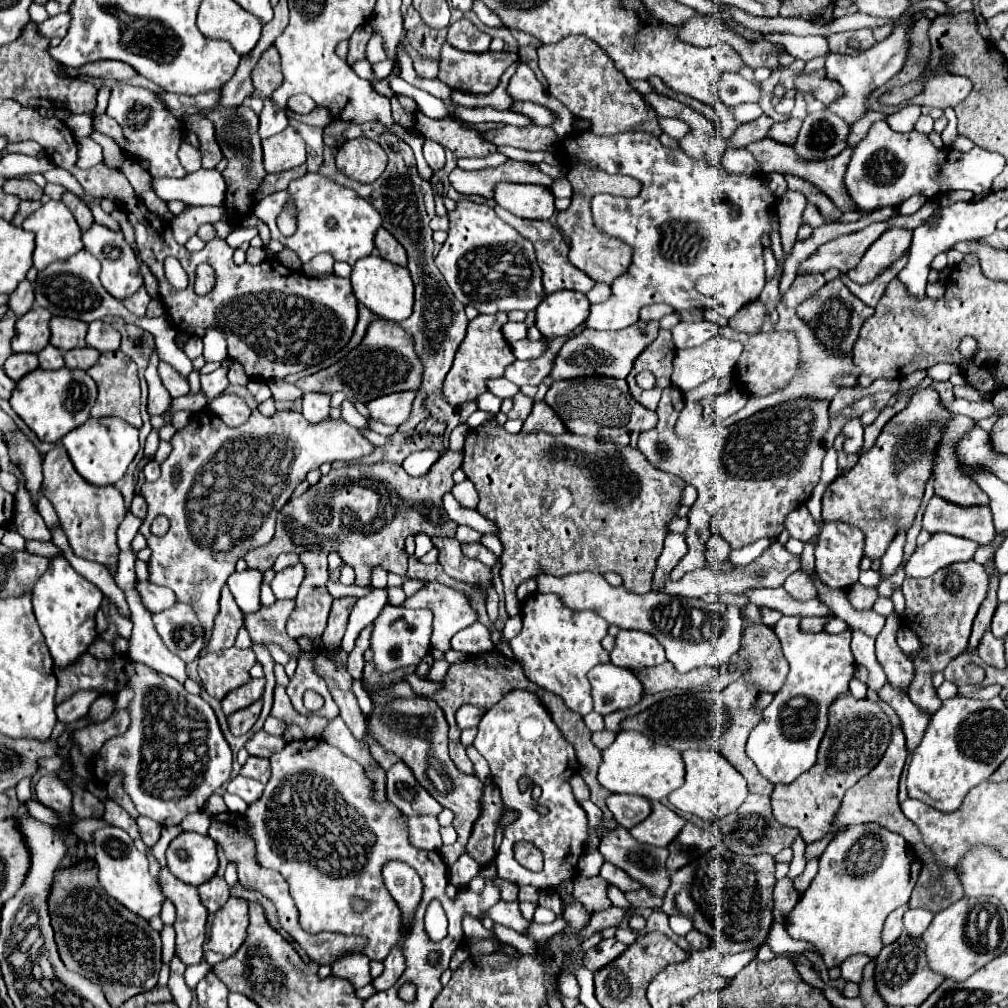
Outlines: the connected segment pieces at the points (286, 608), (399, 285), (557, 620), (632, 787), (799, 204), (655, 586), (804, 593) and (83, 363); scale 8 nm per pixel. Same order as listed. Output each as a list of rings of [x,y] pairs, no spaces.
[[[277,600],[273,606],[261,606],[255,614],[245,616],[245,626],[253,644],[277,644],[289,656],[299,658],[303,654],[301,646],[291,640],[285,632],[285,622],[295,608],[295,600]]]
[[[379,256],[361,258],[353,264],[351,284],[355,298],[383,320],[403,322],[413,312],[413,280],[409,276],[409,270],[403,266],[391,264]]]
[[[539,592],[525,598],[521,618],[523,630],[511,640],[511,648],[517,662],[525,668],[525,676],[537,686],[561,696],[573,712],[579,712],[581,716],[589,714],[593,710],[593,698],[587,672],[595,664],[609,662],[609,654],[601,646],[609,624],[593,610],[575,612],[569,610],[557,594]]]
[[[619,732],[615,742],[603,750],[603,762],[599,766],[597,780],[609,792],[639,794],[647,800],[663,800],[677,790],[685,780],[685,764],[681,754],[669,746],[655,744],[641,732]]]
[[[787,190],[777,202],[777,214],[779,214],[779,222],[781,222],[781,242],[783,242],[783,250],[789,252],[795,244],[799,224],[801,224],[801,214],[807,205],[807,199],[799,192],[791,192]]]
[[[669,534],[665,538],[665,548],[657,560],[657,570],[655,570],[652,582],[652,591],[660,591],[663,582],[667,580],[669,572],[677,566],[677,562],[687,554],[687,542],[683,534]]]
[[[803,570],[793,572],[793,574],[785,580],[783,588],[785,588],[791,596],[795,596],[795,600],[811,600],[811,598],[817,596],[817,590],[815,590],[811,578],[809,578]]]
[[[75,348],[65,352],[65,364],[67,368],[79,368],[79,370],[89,370],[97,360],[99,360],[99,352],[95,348]]]

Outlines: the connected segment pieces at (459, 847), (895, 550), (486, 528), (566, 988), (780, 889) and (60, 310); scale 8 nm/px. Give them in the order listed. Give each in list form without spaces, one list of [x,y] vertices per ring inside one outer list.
[[[393,698],[387,704],[373,704],[373,712],[367,716],[367,730],[369,734],[381,744],[381,748],[385,748],[387,752],[397,754],[413,772],[415,780],[419,780],[419,784],[445,808],[455,812],[455,820],[453,826],[457,830],[457,842],[453,846],[443,846],[441,848],[441,858],[445,860],[445,864],[455,862],[467,846],[467,840],[471,836],[471,828],[475,826],[475,818],[479,818],[481,812],[481,804],[479,804],[479,796],[483,796],[483,788],[485,784],[477,778],[477,776],[467,776],[463,772],[459,772],[455,768],[455,764],[449,758],[447,752],[447,720],[443,716],[443,710],[439,708],[439,704],[435,704],[429,698]]]
[[[899,532],[895,536],[895,540],[891,542],[891,546],[887,548],[885,556],[881,558],[881,578],[887,580],[889,576],[895,574],[895,570],[901,566],[903,562],[903,544],[905,544],[905,532]]]
[[[445,494],[445,496],[443,496],[443,506],[445,506],[449,518],[455,520],[457,524],[465,524],[465,526],[469,526],[469,528],[473,528],[473,530],[477,530],[477,532],[481,532],[481,534],[493,534],[493,536],[497,536],[499,530],[495,528],[495,522],[493,522],[493,520],[487,520],[485,516],[481,516],[481,514],[479,514],[477,510],[473,510],[473,508],[461,506],[461,504],[453,498],[453,494]]]
[[[564,973],[560,977],[559,989],[564,996],[578,998],[580,987],[574,975]]]
[[[789,876],[777,880],[777,884],[775,884],[774,887],[773,898],[775,902],[772,912],[773,920],[775,920],[775,922],[785,922],[787,914],[791,912],[797,900],[799,900],[799,894],[795,892],[793,882],[791,882]]]
[[[81,250],[79,254],[73,254],[67,260],[49,264],[45,270],[37,274],[33,288],[37,306],[47,308],[53,316],[67,316],[83,322],[103,320],[105,316],[117,316],[117,314],[125,316],[127,320],[131,318],[129,312],[123,308],[123,304],[103,290],[99,282],[99,262],[87,250]]]

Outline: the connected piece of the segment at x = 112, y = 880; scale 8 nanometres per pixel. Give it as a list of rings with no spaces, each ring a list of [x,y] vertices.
[[[105,826],[93,832],[93,844],[95,844],[95,862],[99,866],[99,884],[107,890],[107,894],[117,902],[121,902],[125,908],[129,908],[131,912],[143,916],[145,920],[157,916],[161,912],[165,896],[149,874],[147,856],[135,848],[129,834],[121,828]]]

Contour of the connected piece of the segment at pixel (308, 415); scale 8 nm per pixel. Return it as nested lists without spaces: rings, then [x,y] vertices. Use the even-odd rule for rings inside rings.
[[[311,392],[311,394],[305,394],[303,396],[303,416],[307,422],[311,424],[317,424],[319,420],[325,420],[329,418],[329,402],[331,402],[331,396],[327,394],[319,394],[319,392]]]

